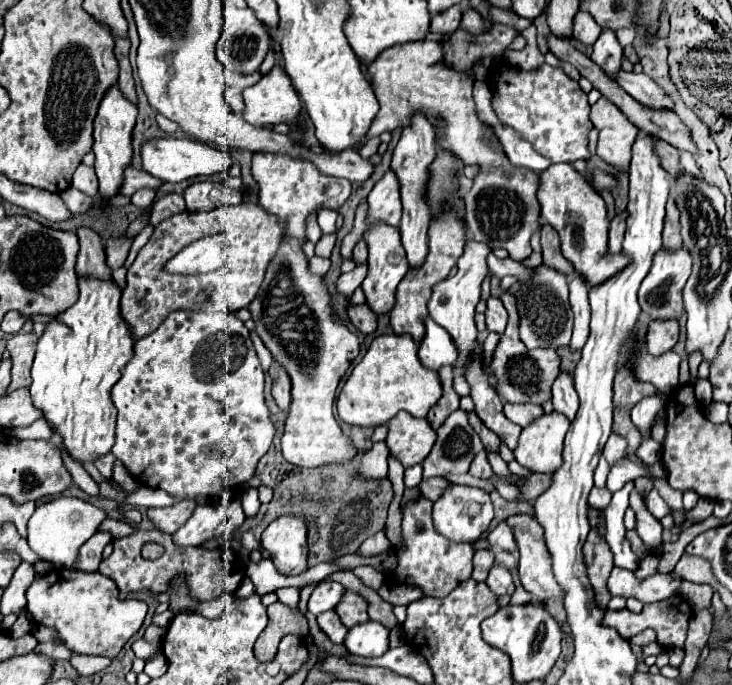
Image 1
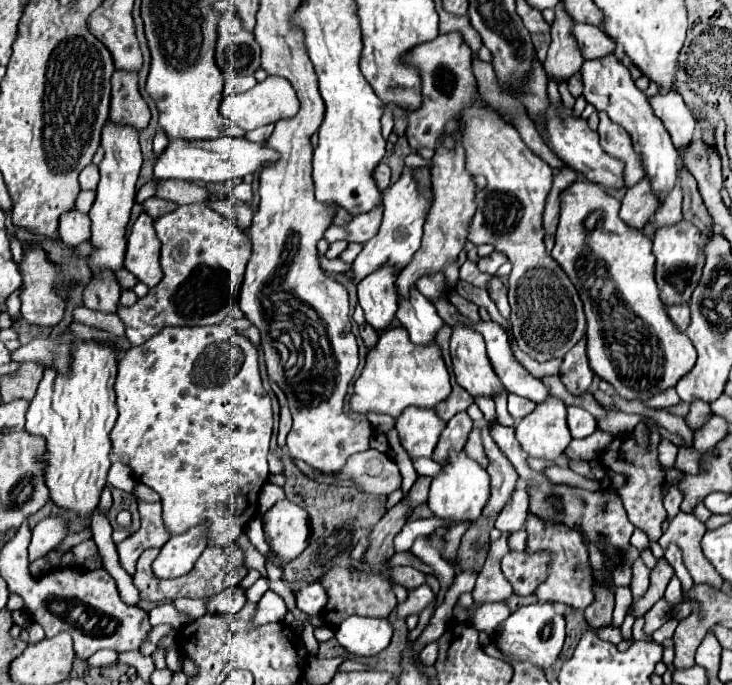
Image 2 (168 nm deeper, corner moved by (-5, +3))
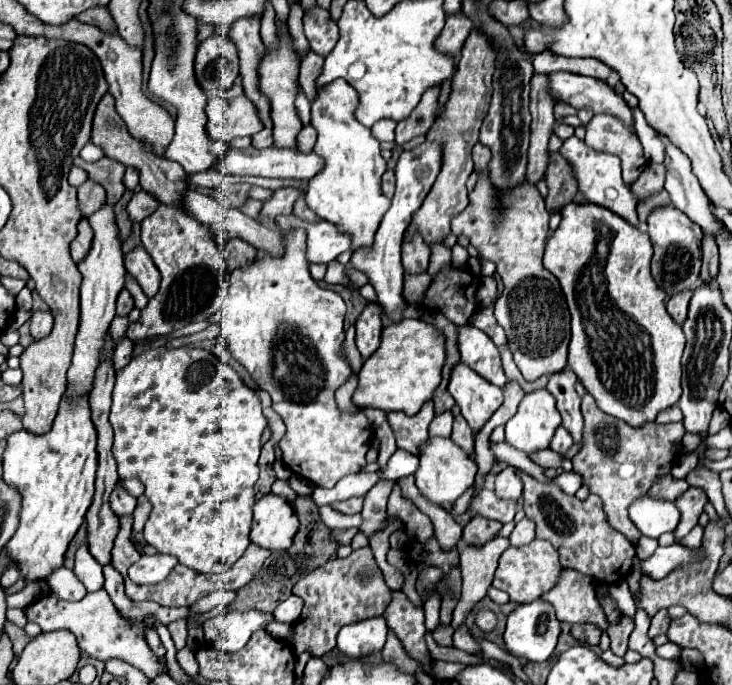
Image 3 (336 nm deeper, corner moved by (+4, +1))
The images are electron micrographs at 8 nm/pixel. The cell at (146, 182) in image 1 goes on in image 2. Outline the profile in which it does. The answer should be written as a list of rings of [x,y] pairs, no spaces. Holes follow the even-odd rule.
[[[153,180],[157,186],[155,196],[163,200],[173,200],[177,204],[193,204],[193,202],[207,202],[211,194],[193,184],[193,182],[181,182],[181,180]]]

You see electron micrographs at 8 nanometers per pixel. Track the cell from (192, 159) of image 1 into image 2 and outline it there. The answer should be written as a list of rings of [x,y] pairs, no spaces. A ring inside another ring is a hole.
[[[221,136],[215,140],[171,140],[155,164],[155,178],[189,180],[189,182],[227,182],[257,172],[267,162],[275,162],[277,152],[245,138]]]

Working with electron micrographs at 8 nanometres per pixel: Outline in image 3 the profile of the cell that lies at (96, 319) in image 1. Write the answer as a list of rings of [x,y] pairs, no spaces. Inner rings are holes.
[[[78,398],[72,404],[62,400],[58,416],[50,432],[42,436],[32,436],[30,432],[14,432],[6,440],[6,450],[2,456],[4,462],[4,482],[22,496],[22,510],[18,514],[18,530],[6,544],[6,556],[20,568],[20,574],[26,582],[46,580],[54,570],[64,564],[64,552],[84,522],[84,514],[92,504],[94,496],[94,476],[98,466],[96,452],[96,428],[90,420],[88,398]]]

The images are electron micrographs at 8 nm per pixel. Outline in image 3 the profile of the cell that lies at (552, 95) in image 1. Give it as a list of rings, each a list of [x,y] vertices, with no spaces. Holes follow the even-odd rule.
[[[568,138],[562,148],[560,154],[570,160],[574,174],[578,178],[578,188],[584,192],[584,196],[588,196],[588,200],[592,204],[604,206],[608,210],[612,210],[614,214],[622,216],[626,222],[630,222],[632,226],[638,226],[638,214],[636,214],[636,198],[632,196],[630,188],[622,182],[622,174],[620,174],[620,160],[612,154],[604,154],[598,150],[592,150],[584,144],[584,140],[578,138]]]

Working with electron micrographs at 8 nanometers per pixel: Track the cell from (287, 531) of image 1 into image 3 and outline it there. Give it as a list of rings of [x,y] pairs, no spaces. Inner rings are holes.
[[[266,494],[254,502],[254,522],[250,540],[266,550],[286,550],[298,530],[298,516],[290,502],[276,494]]]

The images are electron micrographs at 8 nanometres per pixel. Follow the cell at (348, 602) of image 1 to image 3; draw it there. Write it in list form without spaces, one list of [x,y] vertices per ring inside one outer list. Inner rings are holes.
[[[366,546],[354,550],[348,558],[334,558],[314,568],[310,574],[296,582],[292,594],[304,600],[304,608],[294,626],[290,642],[292,650],[294,654],[310,652],[314,658],[320,658],[336,648],[336,636],[342,626],[360,622],[364,618],[382,616],[384,608],[390,602],[392,590],[386,586],[382,572],[372,556],[372,550]]]

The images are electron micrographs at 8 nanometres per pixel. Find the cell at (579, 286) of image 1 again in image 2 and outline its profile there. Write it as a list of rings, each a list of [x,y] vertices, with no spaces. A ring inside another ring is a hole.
[[[583,336],[563,358],[561,364],[561,380],[567,386],[567,390],[571,390],[573,394],[583,394],[587,392],[591,378],[593,378],[593,370],[589,368],[589,358],[587,358],[587,338]]]

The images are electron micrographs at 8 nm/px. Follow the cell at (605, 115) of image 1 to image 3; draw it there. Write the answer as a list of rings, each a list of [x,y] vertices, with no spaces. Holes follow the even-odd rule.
[[[596,114],[586,124],[586,144],[594,150],[614,154],[622,160],[622,176],[626,186],[632,186],[646,166],[642,144],[632,128],[610,114]]]

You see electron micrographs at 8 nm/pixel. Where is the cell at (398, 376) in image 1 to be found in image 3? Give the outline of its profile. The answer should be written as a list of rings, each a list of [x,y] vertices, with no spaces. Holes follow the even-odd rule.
[[[402,320],[390,324],[382,332],[380,348],[364,362],[358,374],[358,388],[352,402],[356,406],[380,408],[384,412],[400,410],[414,416],[426,400],[432,400],[434,390],[442,380],[446,360],[444,334],[424,320]]]

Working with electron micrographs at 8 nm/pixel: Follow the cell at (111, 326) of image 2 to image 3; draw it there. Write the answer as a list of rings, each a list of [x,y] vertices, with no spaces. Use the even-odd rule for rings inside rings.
[[[128,337],[123,338],[114,352],[114,369],[116,372],[122,370],[131,360],[133,341]]]

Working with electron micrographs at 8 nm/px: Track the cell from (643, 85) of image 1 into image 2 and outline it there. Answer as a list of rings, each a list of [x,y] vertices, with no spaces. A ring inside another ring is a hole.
[[[669,90],[669,92],[657,92],[655,96],[647,98],[655,116],[665,124],[665,130],[671,134],[673,144],[677,148],[687,146],[695,136],[695,118],[689,114],[681,94]]]

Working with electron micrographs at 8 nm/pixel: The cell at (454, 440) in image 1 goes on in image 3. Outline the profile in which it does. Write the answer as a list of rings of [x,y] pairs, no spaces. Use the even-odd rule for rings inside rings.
[[[446,410],[438,416],[434,416],[434,420],[430,422],[430,436],[440,436],[440,438],[448,438],[452,432],[452,412]]]

